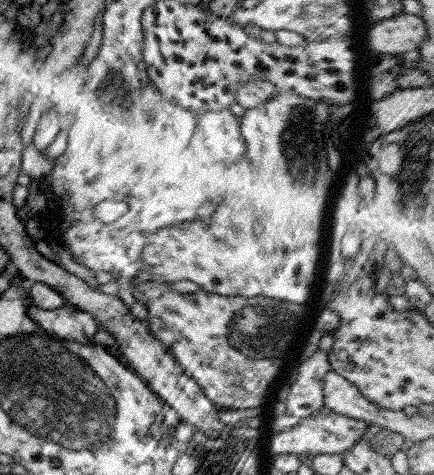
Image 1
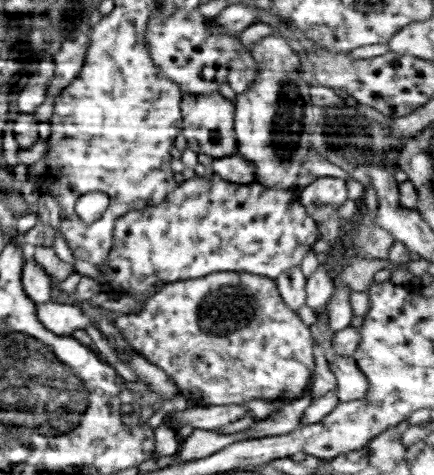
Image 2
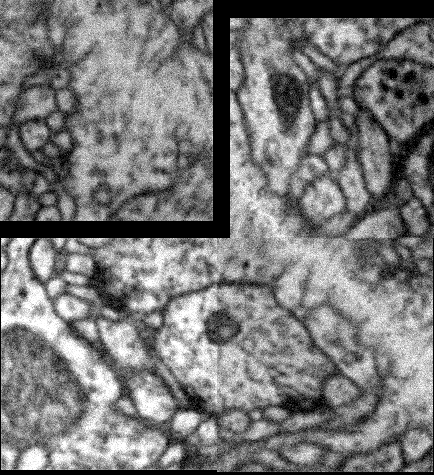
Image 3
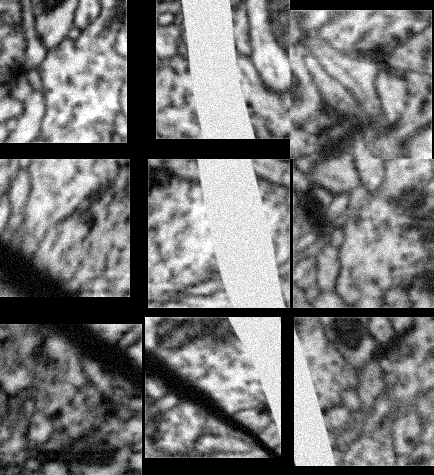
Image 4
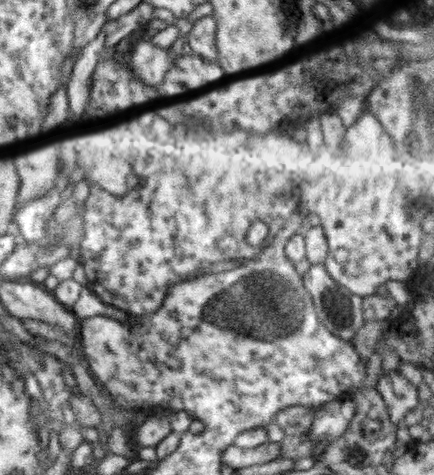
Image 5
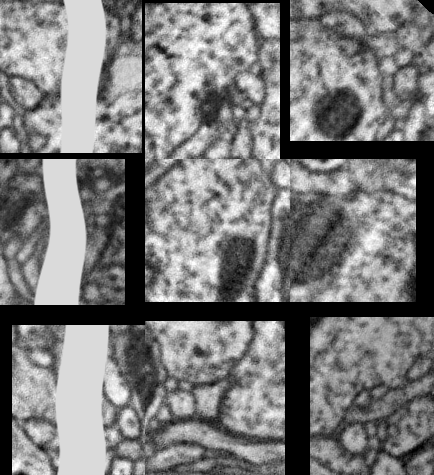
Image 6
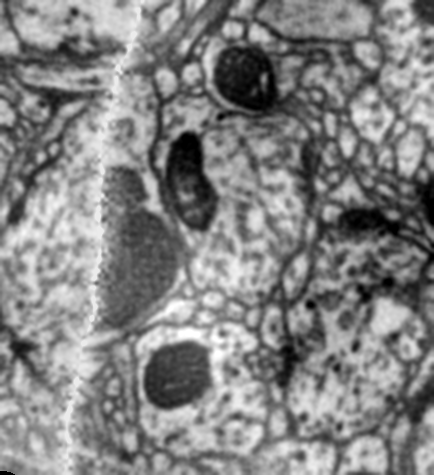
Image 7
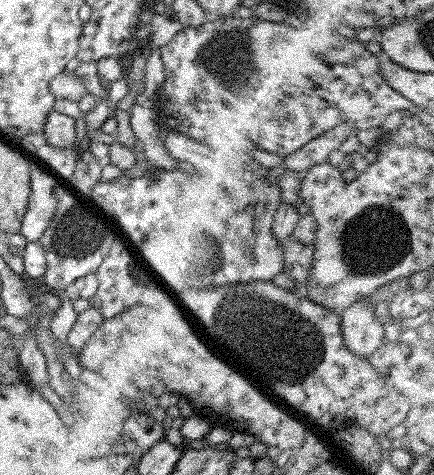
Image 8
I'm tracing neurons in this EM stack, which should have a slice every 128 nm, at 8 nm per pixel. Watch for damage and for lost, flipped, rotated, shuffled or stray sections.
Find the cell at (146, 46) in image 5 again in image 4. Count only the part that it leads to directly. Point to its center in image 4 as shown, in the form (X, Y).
(166, 42)

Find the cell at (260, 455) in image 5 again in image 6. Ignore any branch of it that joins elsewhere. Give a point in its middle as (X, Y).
(383, 408)

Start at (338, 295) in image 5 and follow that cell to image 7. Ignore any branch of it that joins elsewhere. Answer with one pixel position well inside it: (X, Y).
(178, 310)

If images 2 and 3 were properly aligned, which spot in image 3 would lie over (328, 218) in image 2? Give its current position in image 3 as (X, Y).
(329, 232)

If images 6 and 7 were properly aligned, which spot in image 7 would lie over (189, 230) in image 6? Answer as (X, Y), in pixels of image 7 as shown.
(248, 185)

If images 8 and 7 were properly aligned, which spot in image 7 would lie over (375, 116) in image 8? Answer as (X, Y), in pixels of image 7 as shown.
(301, 402)

